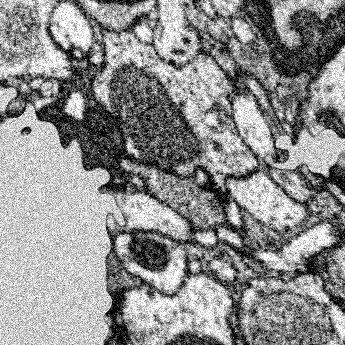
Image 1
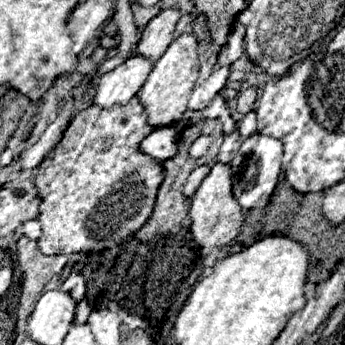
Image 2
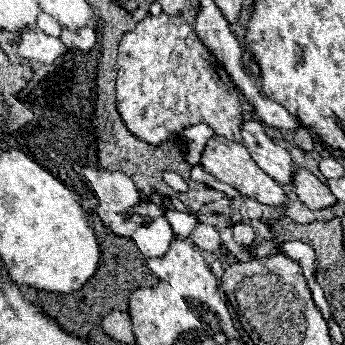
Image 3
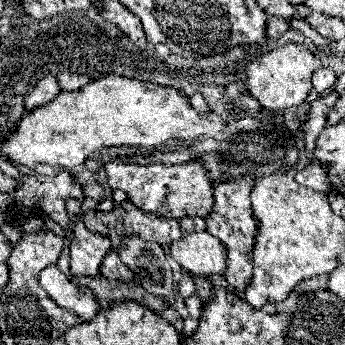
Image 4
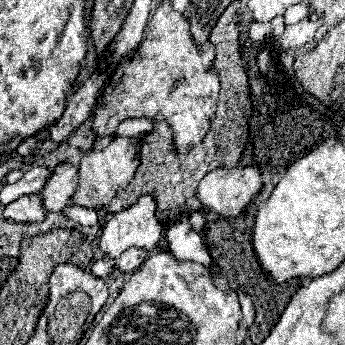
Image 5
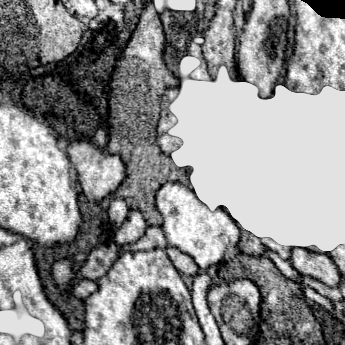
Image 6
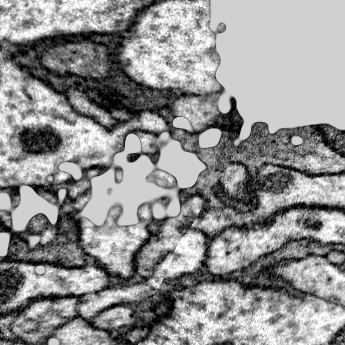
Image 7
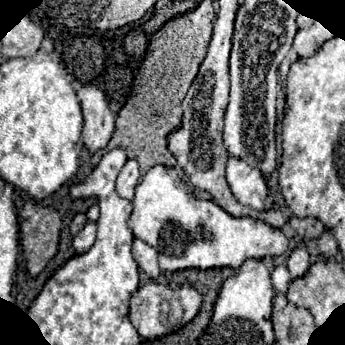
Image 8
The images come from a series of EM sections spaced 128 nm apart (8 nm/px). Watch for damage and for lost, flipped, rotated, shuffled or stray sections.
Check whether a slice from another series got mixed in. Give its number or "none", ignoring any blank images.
4

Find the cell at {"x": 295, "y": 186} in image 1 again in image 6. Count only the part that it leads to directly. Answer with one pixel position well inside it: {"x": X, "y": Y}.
{"x": 316, "y": 265}

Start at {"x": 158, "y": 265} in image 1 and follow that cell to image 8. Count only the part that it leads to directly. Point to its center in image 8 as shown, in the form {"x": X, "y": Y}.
{"x": 127, "y": 180}

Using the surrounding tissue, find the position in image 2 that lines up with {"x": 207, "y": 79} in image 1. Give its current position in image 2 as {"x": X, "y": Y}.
{"x": 67, "y": 162}

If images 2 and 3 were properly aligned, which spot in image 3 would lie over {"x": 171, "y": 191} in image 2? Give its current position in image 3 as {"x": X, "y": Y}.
{"x": 142, "y": 161}

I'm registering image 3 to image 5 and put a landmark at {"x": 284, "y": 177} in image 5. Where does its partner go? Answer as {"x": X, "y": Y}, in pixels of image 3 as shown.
{"x": 68, "y": 193}

